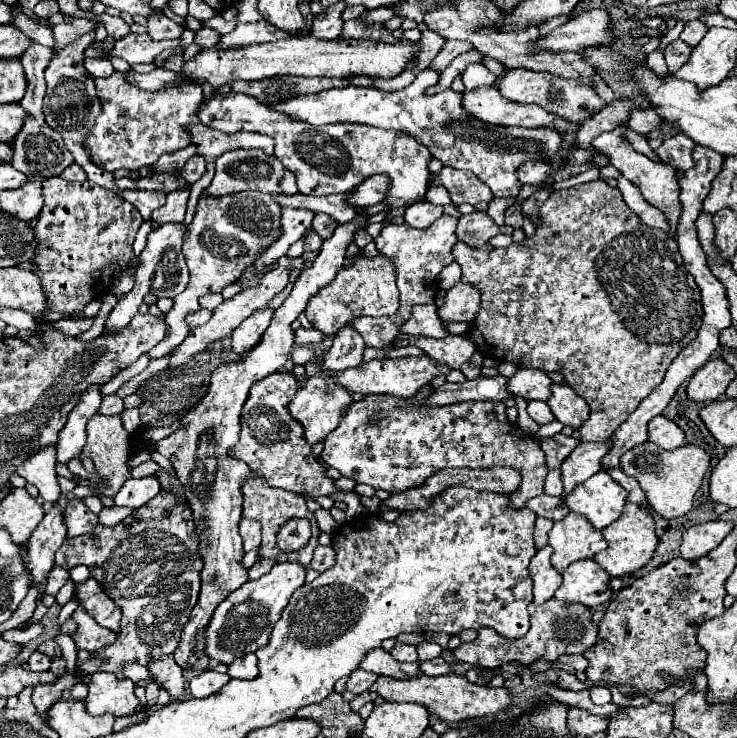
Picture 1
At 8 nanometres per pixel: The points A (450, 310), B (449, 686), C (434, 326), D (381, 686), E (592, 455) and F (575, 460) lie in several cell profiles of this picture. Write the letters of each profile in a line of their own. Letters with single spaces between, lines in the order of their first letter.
A
B D
C
E F

